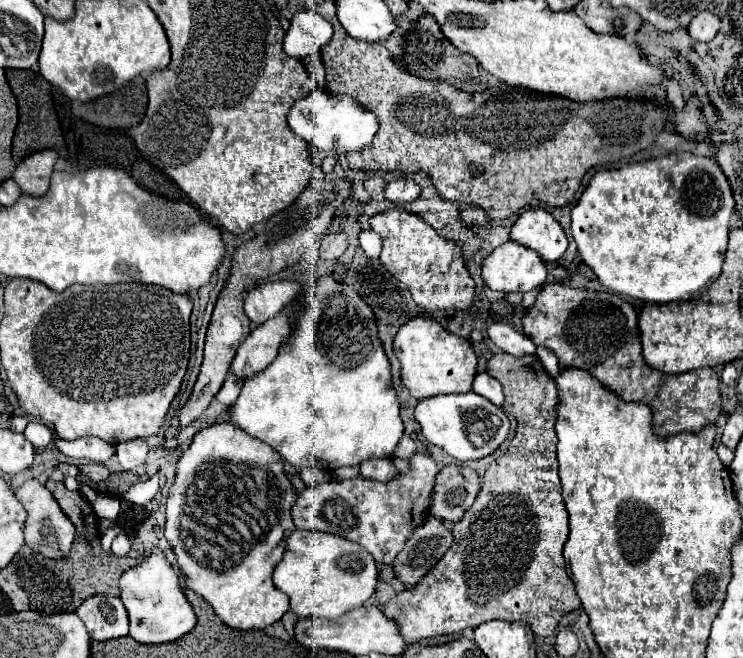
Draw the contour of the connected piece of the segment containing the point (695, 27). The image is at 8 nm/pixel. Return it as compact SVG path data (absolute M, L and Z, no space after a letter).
M708 10L700 12L688 26L688 34L694 38L694 40L700 40L700 42L710 42L716 32L718 32L718 26L720 26L720 18Z

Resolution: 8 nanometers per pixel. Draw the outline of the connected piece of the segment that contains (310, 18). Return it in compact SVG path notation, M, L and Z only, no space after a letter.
M300 10L294 14L290 30L286 32L284 52L302 60L304 56L316 54L324 44L328 44L332 34L332 24L324 20L324 16L314 10Z

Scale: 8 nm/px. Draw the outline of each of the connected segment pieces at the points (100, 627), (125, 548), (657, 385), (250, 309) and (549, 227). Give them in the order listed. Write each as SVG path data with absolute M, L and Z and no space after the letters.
M90 596L76 610L82 618L88 634L94 640L110 640L128 636L128 614L120 598L116 596Z
M120 532L120 536L116 536L116 540L112 542L112 552L116 556L126 556L130 552L130 540L128 540L126 534Z
M546 284L534 306L526 310L522 326L524 334L536 346L544 346L558 356L562 368L588 370L624 402L646 402L652 408L652 430L660 438L684 430L700 432L720 416L718 374L712 368L698 368L684 372L678 378L652 370L642 358L638 314L634 306L618 294Z
M270 282L254 288L244 302L244 310L254 326L276 316L300 292L298 282Z
M544 208L526 210L512 226L510 238L536 250L546 262L558 260L568 248L562 226Z

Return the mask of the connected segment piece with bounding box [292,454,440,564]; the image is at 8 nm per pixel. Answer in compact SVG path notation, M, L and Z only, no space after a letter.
M424 454L410 458L410 472L398 474L390 482L364 480L362 476L352 480L330 480L318 486L310 486L298 494L292 508L296 528L326 532L364 546L380 564L392 564L404 542L412 536L414 528L420 526L430 508L432 484L440 466Z

